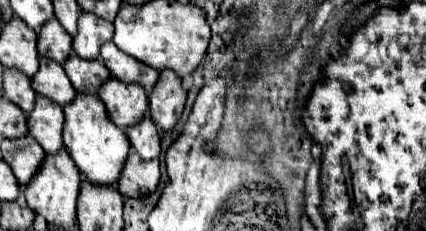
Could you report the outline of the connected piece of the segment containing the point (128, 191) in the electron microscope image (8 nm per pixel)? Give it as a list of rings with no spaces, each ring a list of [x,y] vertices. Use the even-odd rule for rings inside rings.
[[[129,152],[121,176],[117,180],[119,192],[125,198],[149,196],[159,184],[159,160],[143,160],[137,152]]]

